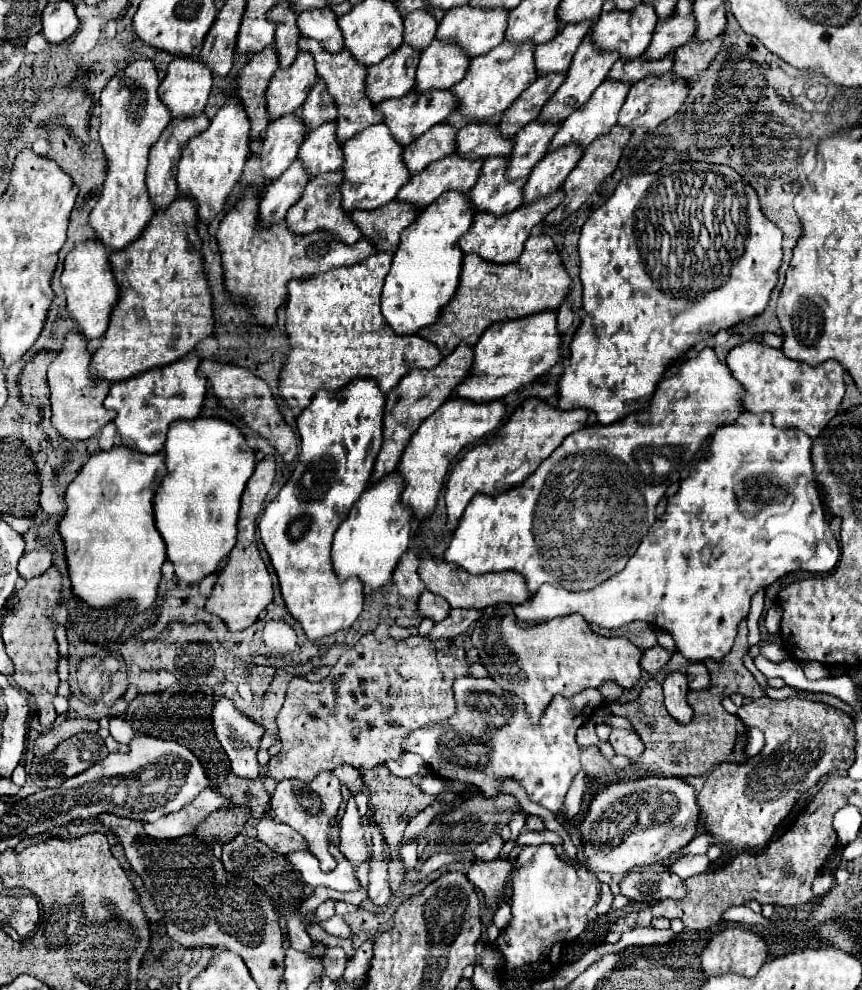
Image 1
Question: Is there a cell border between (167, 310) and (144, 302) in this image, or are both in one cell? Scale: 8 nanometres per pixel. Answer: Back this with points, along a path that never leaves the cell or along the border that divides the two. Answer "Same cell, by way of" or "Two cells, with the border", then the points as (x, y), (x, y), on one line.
Same cell, by way of (152, 313)

